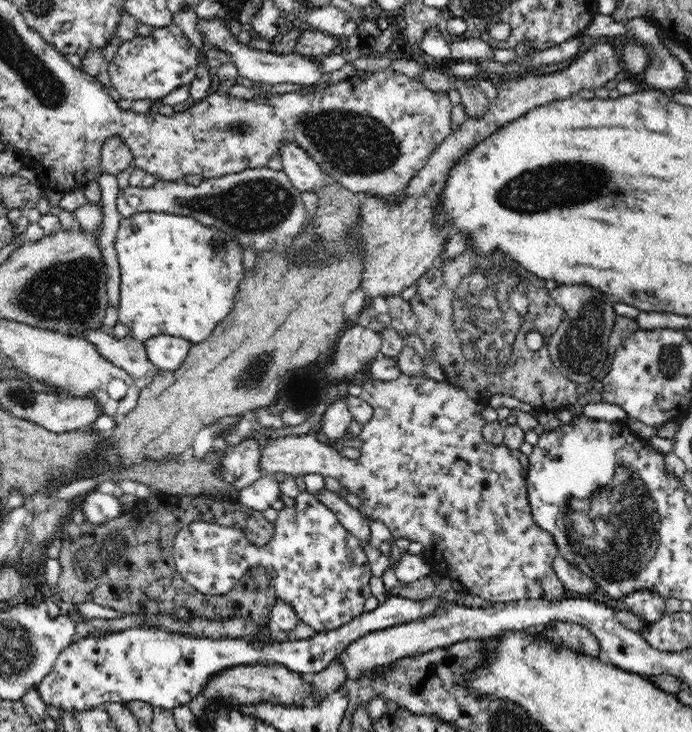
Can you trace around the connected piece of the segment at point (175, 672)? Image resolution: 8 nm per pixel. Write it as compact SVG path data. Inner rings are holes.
M388 597L384 604L379 604L374 610L366 611L337 628L317 633L311 638L278 642L248 642L247 640L190 638L158 629L146 627L127 628L116 633L108 633L105 637L84 637L68 645L58 656L53 670L36 686L44 704L52 704L59 709L72 713L85 711L101 706L105 702L127 704L131 700L142 700L152 706L160 706L171 710L175 706L187 705L192 698L202 695L204 686L220 671L232 669L239 665L256 663L276 664L297 673L318 673L325 670L345 650L345 648L361 636L371 632L406 624L435 613L440 607L447 605L446 599L431 597L424 601L411 600L405 597Z

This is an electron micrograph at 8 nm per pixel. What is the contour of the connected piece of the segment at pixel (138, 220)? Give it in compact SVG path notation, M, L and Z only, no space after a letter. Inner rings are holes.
M140 212L124 218L120 222L118 234L116 234L116 254L120 265L120 304L118 304L119 322L127 326L130 336L140 342L148 340L156 335L168 334L177 336L191 342L192 345L200 344L206 340L212 330L218 326L224 318L228 317L235 305L235 296L239 289L240 281L244 278L244 264L242 263L243 248L238 241L234 241L232 235L212 226L206 226L196 218L183 214L170 214L161 212Z

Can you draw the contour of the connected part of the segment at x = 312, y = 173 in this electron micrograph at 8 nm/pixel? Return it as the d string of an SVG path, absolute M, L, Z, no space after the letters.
M286 141L279 148L278 158L283 172L298 191L313 191L317 194L320 188L324 188L326 173L298 143Z

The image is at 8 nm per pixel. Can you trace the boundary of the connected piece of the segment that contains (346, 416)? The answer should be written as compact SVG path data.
M338 396L331 400L319 422L318 428L326 433L328 442L332 447L335 447L336 442L344 436L353 421L353 416L348 410L345 398L346 396Z

